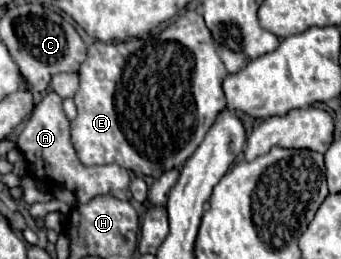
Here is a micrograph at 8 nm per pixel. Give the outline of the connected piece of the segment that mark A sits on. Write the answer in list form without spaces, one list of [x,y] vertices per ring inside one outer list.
[[[49,90],[45,98],[33,108],[31,118],[23,126],[17,148],[23,152],[27,170],[35,180],[53,180],[55,184],[71,190],[77,196],[77,202],[89,202],[95,194],[111,194],[119,200],[131,200],[129,174],[119,164],[105,166],[83,166],[71,146],[71,128],[69,120],[63,114],[63,98]]]

